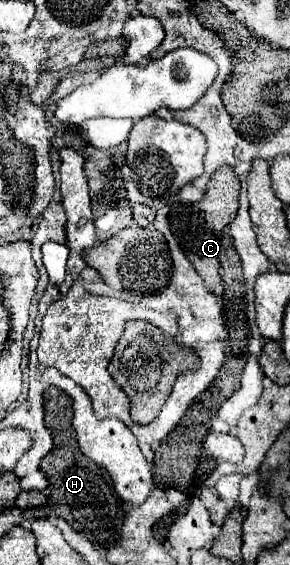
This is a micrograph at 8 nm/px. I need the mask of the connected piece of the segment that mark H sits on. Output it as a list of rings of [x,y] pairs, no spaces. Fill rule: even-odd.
[[[45,394],[45,426],[49,426],[51,434],[53,434],[53,450],[41,460],[41,472],[45,472],[49,486],[45,490],[47,494],[47,504],[39,506],[39,508],[29,508],[23,512],[25,518],[65,518],[75,530],[83,532],[91,542],[97,542],[101,546],[109,546],[119,538],[119,528],[123,522],[123,502],[119,500],[117,492],[113,490],[113,482],[107,474],[105,468],[97,466],[93,460],[89,460],[87,456],[81,454],[77,440],[75,440],[75,432],[71,426],[71,404],[67,402],[69,398],[65,398],[63,394],[53,394],[53,402],[49,400],[49,394]]]

